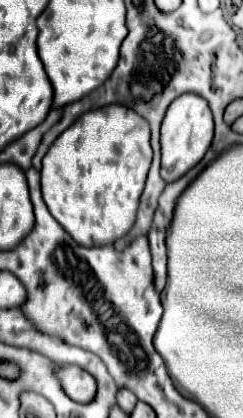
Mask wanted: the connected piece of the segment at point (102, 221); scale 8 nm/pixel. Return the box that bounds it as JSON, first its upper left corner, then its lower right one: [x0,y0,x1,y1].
[42,104,152,246]

